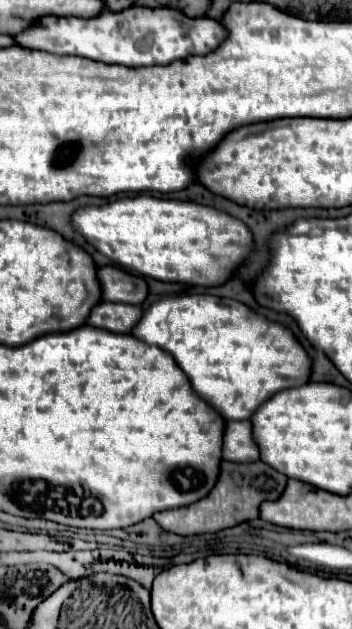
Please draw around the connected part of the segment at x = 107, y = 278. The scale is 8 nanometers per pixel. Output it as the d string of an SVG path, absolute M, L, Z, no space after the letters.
M97 267L97 281L103 301L141 305L147 297L147 283L143 277L131 277L119 267Z

